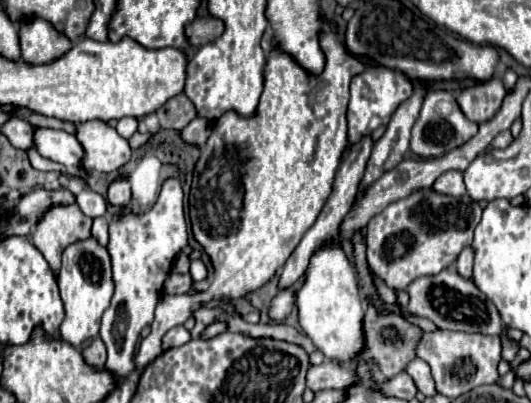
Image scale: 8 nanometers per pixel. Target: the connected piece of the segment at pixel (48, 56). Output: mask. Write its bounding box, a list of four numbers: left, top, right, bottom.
[19,18,73,66]

